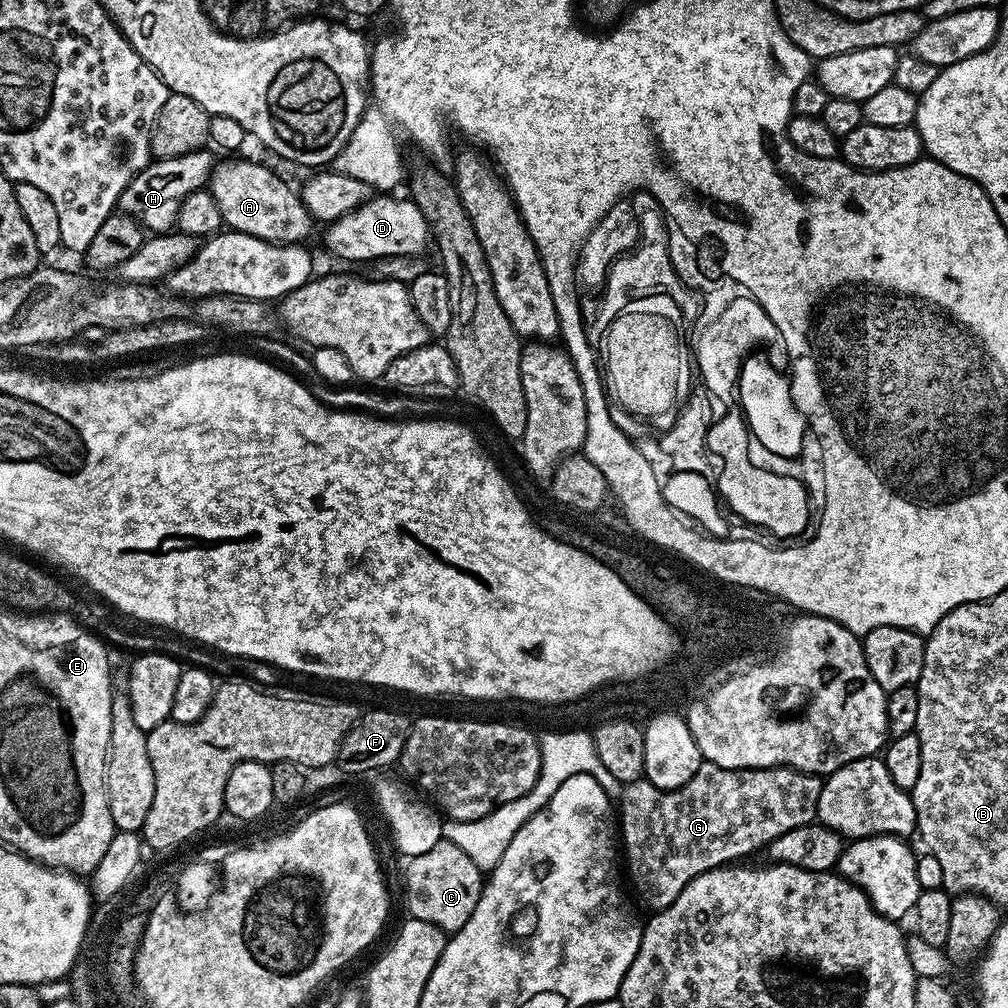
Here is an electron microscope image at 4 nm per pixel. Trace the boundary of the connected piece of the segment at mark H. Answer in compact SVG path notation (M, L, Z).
M208 150L182 154L178 158L153 159L126 186L118 205L121 213L136 219L149 233L163 234L176 228L178 206L186 194L201 191L211 181L214 167L213 153Z

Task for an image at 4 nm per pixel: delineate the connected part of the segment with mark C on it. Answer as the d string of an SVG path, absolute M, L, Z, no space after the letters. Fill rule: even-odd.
M443 838L434 846L430 846L426 854L411 857L407 864L408 869L404 872L404 896L408 899L407 915L414 920L430 922L446 934L457 932L470 918L470 914L474 914L474 906L478 906L480 891L486 883L481 868L474 866L474 862L470 862L470 858L466 858L466 854L458 850L458 846L454 846L449 840Z

